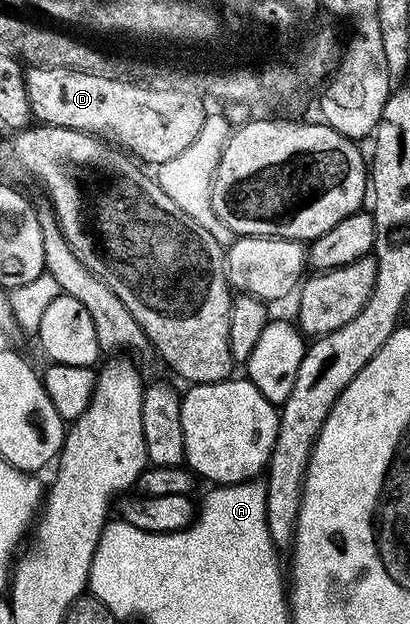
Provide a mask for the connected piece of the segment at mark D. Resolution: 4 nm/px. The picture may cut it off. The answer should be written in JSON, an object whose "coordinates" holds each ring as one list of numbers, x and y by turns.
{"coordinates":[[29,68,26,73,26,88,28,91,28,100,30,102,31,112,45,126,56,126,58,128,68,128,87,131,93,135,99,135,104,139,111,139,121,150,127,151,133,158,139,159,141,162,149,161,152,167,159,167,168,160,182,155,184,151,195,141,195,137,202,131,202,125,206,114,206,107,203,103,201,94,196,91,186,89,187,87,179,87,174,91,169,89,151,89,140,87,138,82,119,81,118,79,100,79,94,74,86,74,82,71,70,71,69,69,33,69]]}

